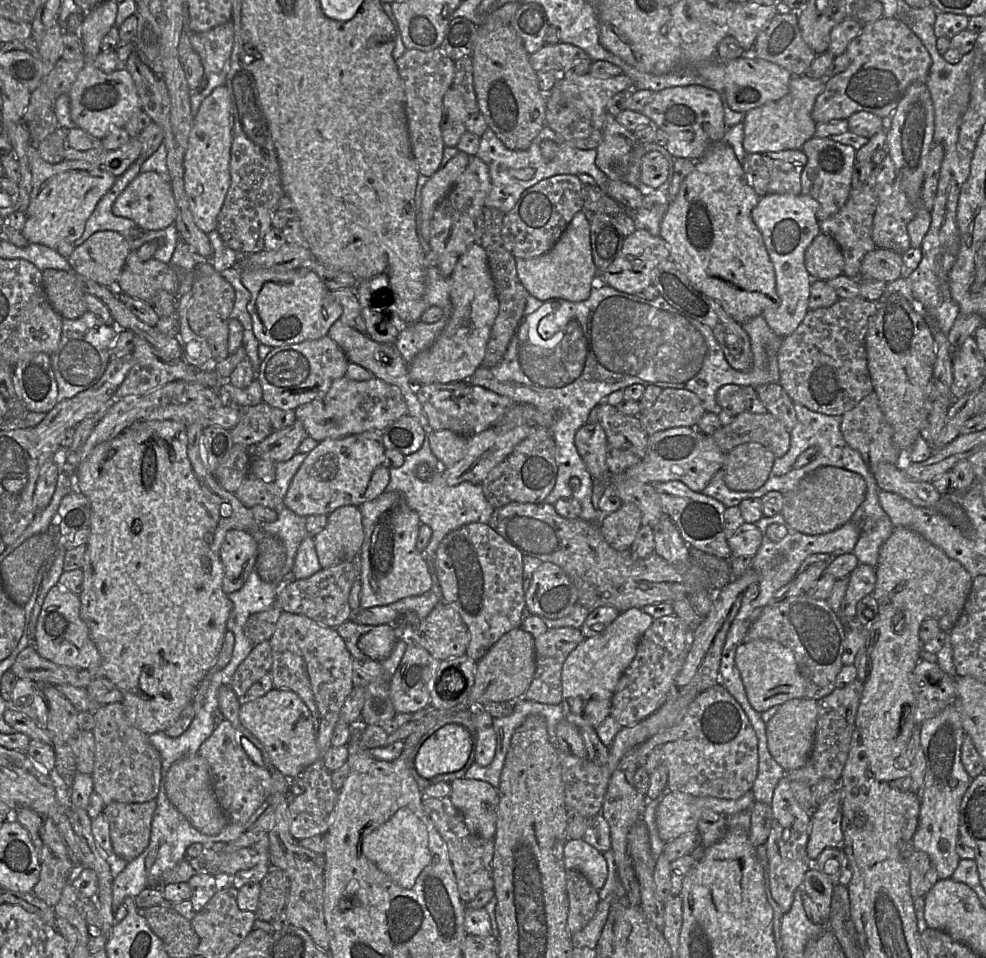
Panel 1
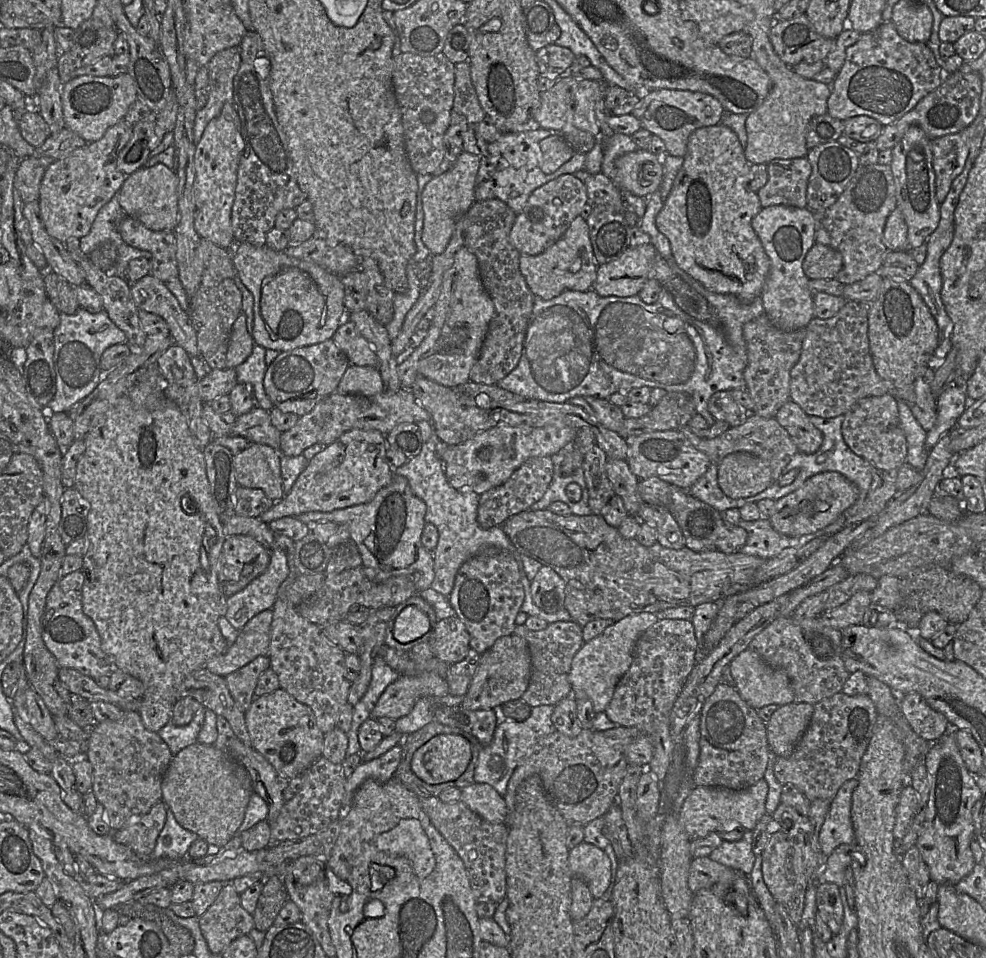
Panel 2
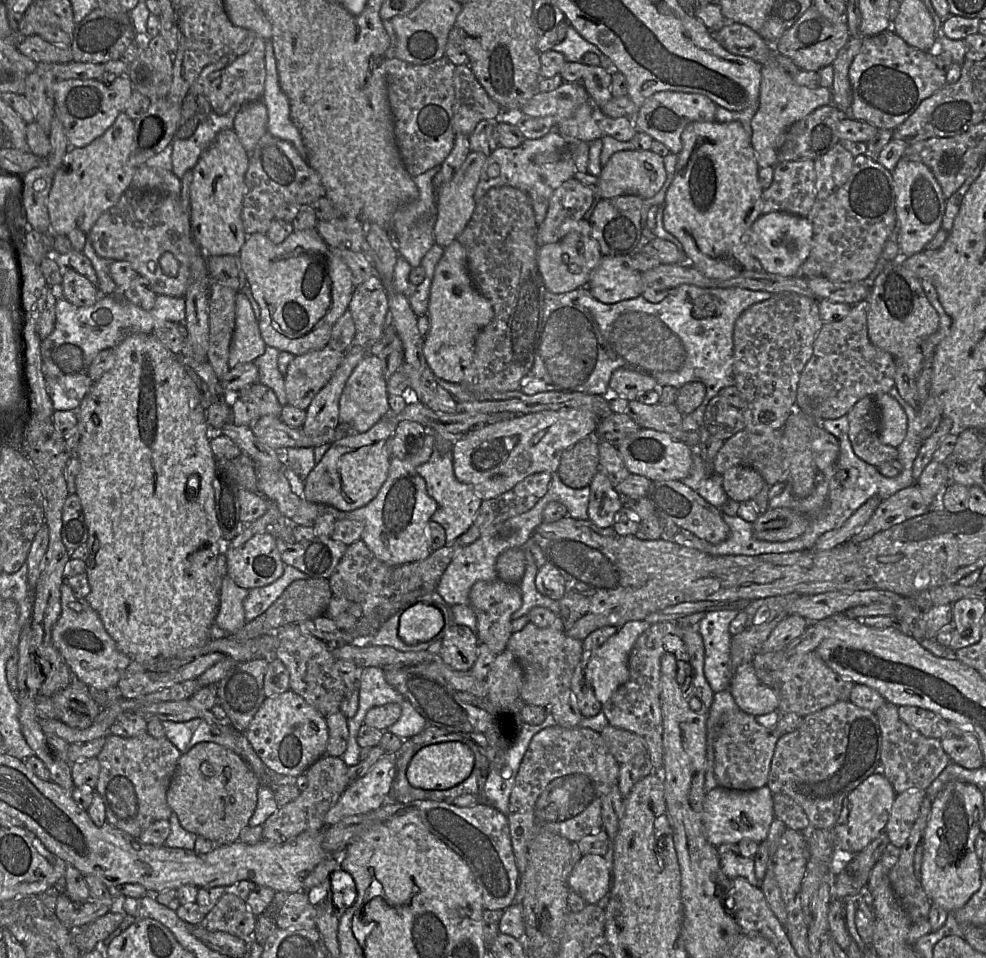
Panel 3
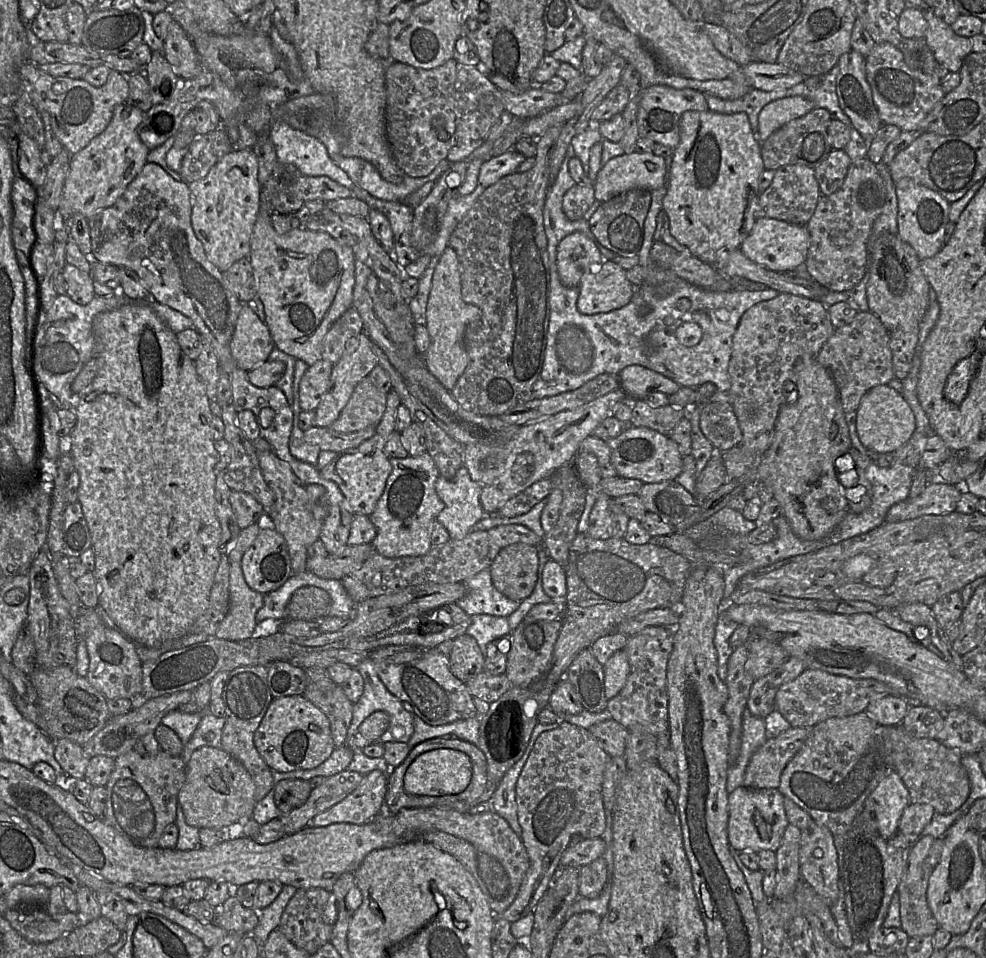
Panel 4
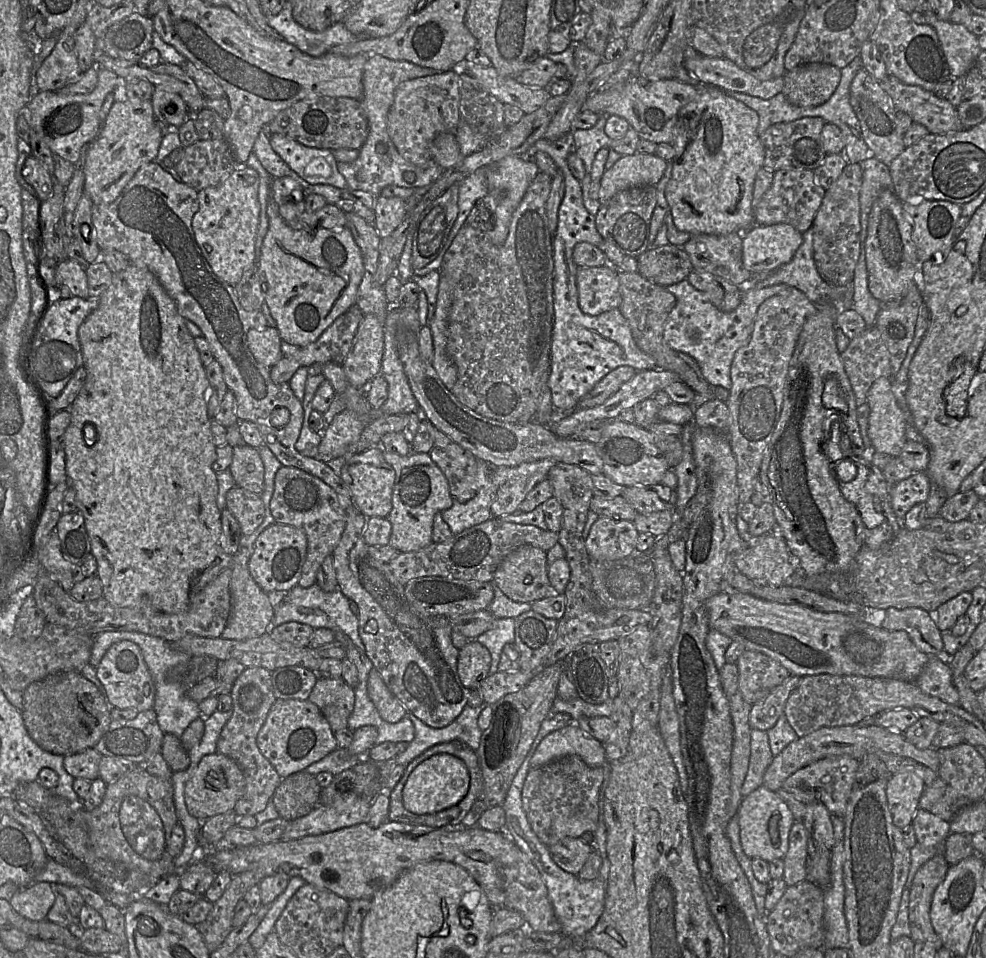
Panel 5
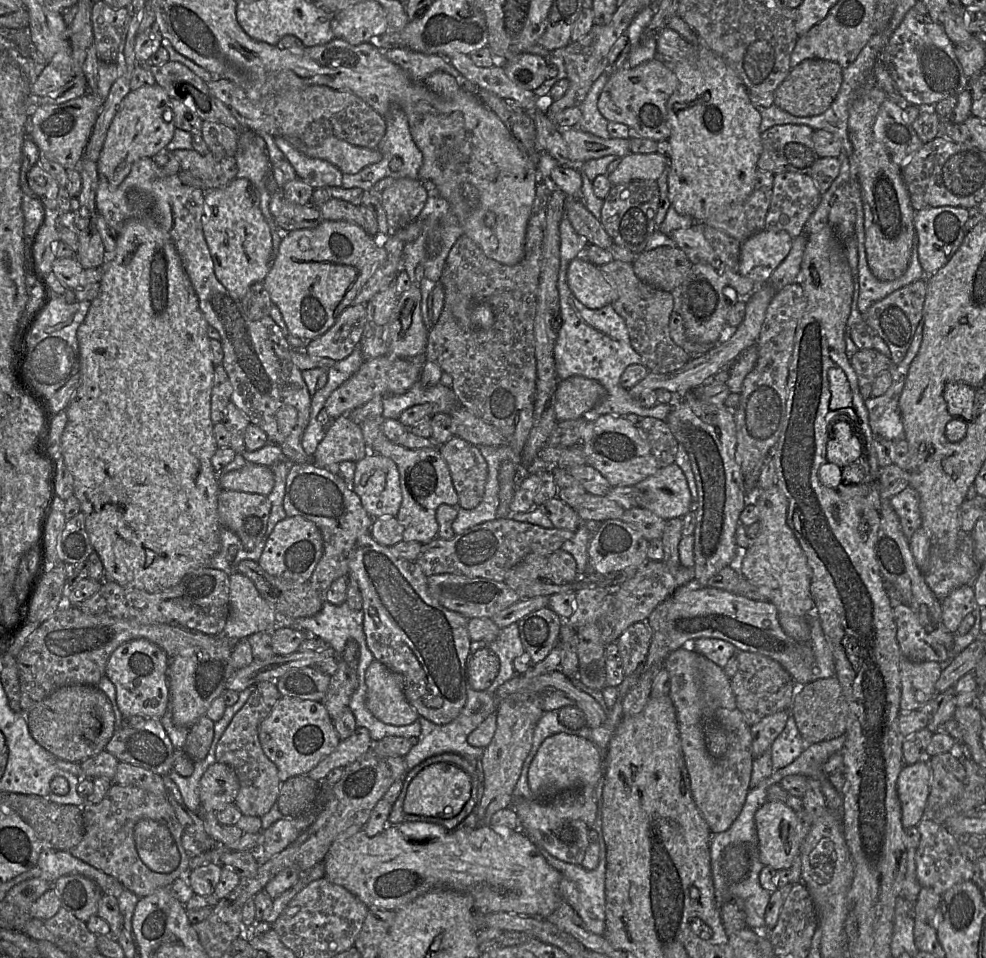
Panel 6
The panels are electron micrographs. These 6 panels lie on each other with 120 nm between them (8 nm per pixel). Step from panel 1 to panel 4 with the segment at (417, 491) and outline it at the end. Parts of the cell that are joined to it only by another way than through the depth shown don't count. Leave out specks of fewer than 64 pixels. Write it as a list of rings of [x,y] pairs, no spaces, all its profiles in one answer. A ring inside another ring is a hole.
[[[462,466],[453,479],[449,480],[440,475],[435,483],[435,490],[445,505],[436,520],[446,528],[451,540],[464,539],[472,531],[473,526],[485,517],[485,511],[480,502],[481,485],[473,481],[467,468]]]

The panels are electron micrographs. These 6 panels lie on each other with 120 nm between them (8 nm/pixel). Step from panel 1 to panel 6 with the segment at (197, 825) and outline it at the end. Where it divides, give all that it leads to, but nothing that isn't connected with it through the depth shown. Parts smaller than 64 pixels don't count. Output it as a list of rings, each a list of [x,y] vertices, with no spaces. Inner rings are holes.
[[[215,762],[203,774],[199,798],[205,811],[219,812],[234,804],[239,792],[239,780],[228,765]]]

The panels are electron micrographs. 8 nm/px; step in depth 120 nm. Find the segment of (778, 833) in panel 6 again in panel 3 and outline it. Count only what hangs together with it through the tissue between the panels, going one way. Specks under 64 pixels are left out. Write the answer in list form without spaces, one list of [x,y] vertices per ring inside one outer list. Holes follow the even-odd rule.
[[[718,785],[706,794],[703,804],[705,834],[716,847],[725,843],[738,844],[743,839],[765,841],[775,818],[774,794],[768,785],[754,790],[734,790]]]

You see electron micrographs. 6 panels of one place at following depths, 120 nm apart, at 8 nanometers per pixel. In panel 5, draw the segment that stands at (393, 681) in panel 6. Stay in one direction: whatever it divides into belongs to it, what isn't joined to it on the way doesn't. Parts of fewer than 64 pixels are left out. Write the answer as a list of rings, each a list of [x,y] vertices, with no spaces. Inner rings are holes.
[[[374,667],[368,675],[367,691],[372,703],[384,721],[396,723],[407,715],[406,708],[391,693]]]

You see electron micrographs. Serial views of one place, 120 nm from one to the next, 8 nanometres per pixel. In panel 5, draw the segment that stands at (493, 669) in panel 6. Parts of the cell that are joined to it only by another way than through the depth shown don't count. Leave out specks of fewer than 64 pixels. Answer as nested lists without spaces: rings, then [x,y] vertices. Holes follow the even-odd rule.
[[[477,640],[468,642],[459,649],[457,672],[462,684],[475,691],[481,682],[489,675],[491,654]]]

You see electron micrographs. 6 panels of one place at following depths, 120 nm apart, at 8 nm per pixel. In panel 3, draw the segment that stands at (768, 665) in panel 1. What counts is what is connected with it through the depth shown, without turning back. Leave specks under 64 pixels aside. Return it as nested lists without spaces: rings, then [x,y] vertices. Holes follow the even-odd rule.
[[[752,662],[734,670],[730,692],[739,708],[753,716],[773,712],[780,704],[777,693],[758,678]]]

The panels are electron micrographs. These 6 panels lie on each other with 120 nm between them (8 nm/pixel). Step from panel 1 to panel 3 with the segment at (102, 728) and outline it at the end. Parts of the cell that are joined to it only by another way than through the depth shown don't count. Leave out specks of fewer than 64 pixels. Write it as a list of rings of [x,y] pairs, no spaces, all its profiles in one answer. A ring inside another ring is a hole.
[[[148,733],[131,738],[107,735],[106,742],[96,757],[100,764],[100,773],[94,790],[104,802],[106,821],[112,827],[138,838],[151,823],[169,820],[172,810],[167,803],[166,795],[181,755],[176,746],[165,737],[154,738]]]

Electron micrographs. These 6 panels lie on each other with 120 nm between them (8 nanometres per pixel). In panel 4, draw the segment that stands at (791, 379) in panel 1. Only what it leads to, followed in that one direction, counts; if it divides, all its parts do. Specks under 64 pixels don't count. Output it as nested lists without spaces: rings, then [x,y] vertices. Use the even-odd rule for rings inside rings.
[[[858,311],[851,323],[834,330],[832,336],[816,355],[816,361],[825,367],[834,379],[841,407],[845,414],[857,411],[862,397],[871,388],[887,385],[894,378],[889,341],[889,331],[875,314],[870,311]]]

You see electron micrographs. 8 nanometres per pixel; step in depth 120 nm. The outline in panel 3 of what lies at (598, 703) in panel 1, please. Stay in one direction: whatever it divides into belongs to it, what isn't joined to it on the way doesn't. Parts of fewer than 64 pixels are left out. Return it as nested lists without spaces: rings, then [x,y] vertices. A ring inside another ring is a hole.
[[[645,620],[629,621],[607,639],[607,641],[585,656],[584,666],[595,697],[603,705],[619,686],[629,677],[629,656],[638,637],[651,626]]]

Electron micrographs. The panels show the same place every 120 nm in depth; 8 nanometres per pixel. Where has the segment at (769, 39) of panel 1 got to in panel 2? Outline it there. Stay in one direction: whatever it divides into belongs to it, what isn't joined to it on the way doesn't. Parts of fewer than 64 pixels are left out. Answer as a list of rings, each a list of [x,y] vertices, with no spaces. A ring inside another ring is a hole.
[[[807,15],[788,20],[776,19],[770,30],[775,52],[790,67],[800,62],[826,61],[835,39],[819,34]]]

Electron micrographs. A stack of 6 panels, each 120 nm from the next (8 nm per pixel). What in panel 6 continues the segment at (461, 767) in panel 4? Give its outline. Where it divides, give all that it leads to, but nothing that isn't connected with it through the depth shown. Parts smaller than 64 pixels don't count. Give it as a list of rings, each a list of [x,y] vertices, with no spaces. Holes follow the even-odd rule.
[[[439,762],[427,766],[412,779],[407,789],[403,809],[408,814],[449,819],[459,814],[470,795],[469,775],[451,763]]]

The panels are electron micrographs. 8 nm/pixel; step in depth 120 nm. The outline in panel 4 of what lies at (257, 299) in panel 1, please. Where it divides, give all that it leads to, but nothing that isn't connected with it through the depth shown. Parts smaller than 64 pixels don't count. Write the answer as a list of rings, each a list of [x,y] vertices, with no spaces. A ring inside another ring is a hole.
[[[260,201],[248,255],[253,268],[257,296],[263,303],[265,324],[274,345],[311,366],[322,359],[323,340],[332,324],[352,306],[355,256],[351,247],[340,244],[326,232],[297,228],[286,234],[278,234],[273,228],[271,215],[271,212],[262,208]]]

